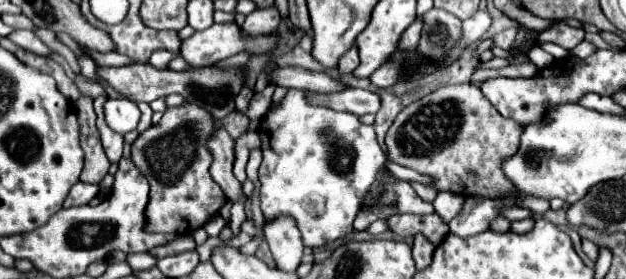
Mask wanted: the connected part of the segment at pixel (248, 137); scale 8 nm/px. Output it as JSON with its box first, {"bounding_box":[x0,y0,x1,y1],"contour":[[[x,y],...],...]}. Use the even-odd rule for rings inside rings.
{"bounding_box":[233,131,259,181],"contour":[[[255,131],[243,133],[239,139],[235,139],[235,163],[233,163],[233,175],[237,181],[245,181],[245,165],[249,159],[249,151],[259,147],[259,135]]]}

